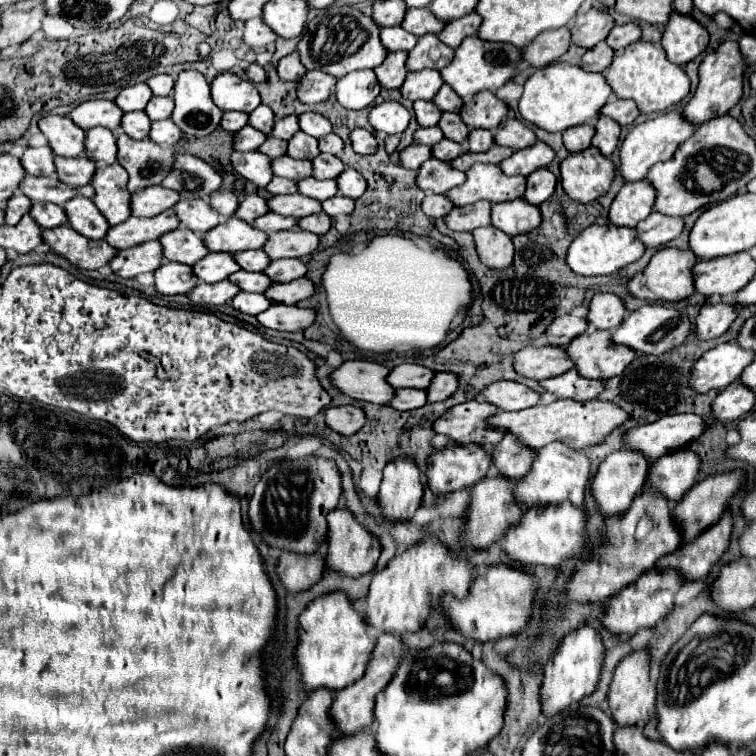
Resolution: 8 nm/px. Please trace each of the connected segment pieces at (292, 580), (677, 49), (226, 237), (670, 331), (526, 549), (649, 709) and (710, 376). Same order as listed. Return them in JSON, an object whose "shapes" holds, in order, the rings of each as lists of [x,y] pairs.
{"shapes":[[[[281,552],[277,564],[277,576],[287,592],[309,590],[315,582],[321,580],[325,572],[325,560],[315,554],[295,554]]],[[[677,12],[671,14],[661,38],[661,46],[669,62],[685,66],[703,54],[707,50],[707,44],[709,34],[695,18],[679,16]]],[[[233,216],[225,224],[211,228],[203,240],[211,252],[235,254],[241,250],[261,248],[267,240],[267,234],[261,230],[255,230],[251,224]]],[[[645,304],[625,316],[621,326],[611,334],[611,340],[615,344],[635,350],[637,354],[663,354],[669,348],[683,344],[689,334],[691,334],[691,324],[685,312],[679,312],[663,304]]],[[[557,504],[557,506],[537,506],[523,512],[521,520],[505,532],[501,538],[501,550],[515,564],[529,566],[559,566],[561,560],[575,558],[583,554],[585,546],[585,512],[573,504]]],[[[639,650],[629,654],[615,670],[609,692],[609,714],[613,716],[615,724],[619,726],[639,726],[645,724],[651,714],[655,712],[655,684],[649,678],[649,654],[647,650]]],[[[735,342],[721,344],[713,350],[707,350],[695,364],[689,376],[689,388],[699,394],[709,390],[723,390],[731,382],[737,382],[743,368],[755,358],[753,352],[743,350]]]]}

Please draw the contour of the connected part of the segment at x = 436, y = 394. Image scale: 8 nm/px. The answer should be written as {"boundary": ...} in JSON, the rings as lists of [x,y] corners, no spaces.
{"boundary":[[[439,372],[433,376],[427,388],[427,402],[441,402],[457,390],[457,376],[451,372]]]}

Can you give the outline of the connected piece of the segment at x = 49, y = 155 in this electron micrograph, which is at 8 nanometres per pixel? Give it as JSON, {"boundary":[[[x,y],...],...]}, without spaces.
{"boundary":[[[49,146],[41,148],[25,148],[21,156],[21,164],[27,174],[31,176],[51,176],[55,174],[55,164],[53,164],[53,152]]]}

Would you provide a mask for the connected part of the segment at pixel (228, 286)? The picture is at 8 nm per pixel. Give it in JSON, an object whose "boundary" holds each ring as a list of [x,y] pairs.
{"boundary":[[[221,280],[217,284],[205,284],[199,282],[191,292],[189,292],[189,302],[193,306],[217,306],[217,304],[227,304],[239,288],[231,284],[229,280]]]}

